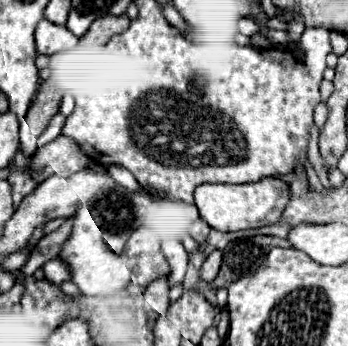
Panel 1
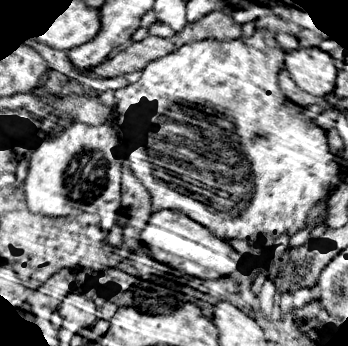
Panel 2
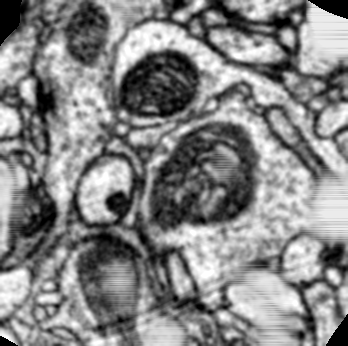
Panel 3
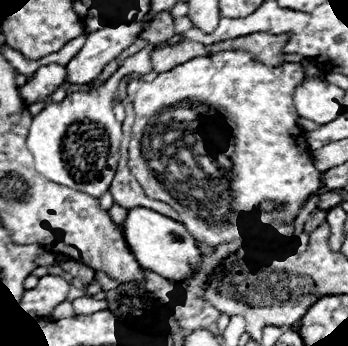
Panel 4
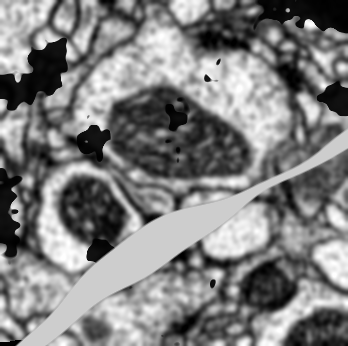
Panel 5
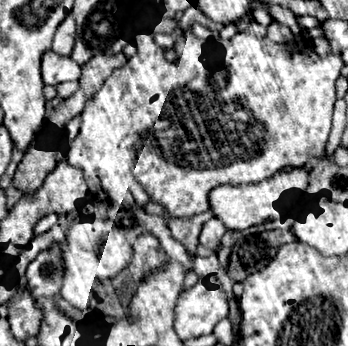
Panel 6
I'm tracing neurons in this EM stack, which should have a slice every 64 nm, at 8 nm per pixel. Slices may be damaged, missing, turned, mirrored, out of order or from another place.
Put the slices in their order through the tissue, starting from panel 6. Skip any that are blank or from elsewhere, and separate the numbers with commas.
6, 1, 2, 5, 4, 3

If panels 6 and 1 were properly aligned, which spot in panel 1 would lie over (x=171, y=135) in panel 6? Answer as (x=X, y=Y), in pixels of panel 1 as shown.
(x=161, y=136)

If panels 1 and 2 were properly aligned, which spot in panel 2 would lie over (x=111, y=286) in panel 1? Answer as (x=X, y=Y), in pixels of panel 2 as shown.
(x=46, y=213)

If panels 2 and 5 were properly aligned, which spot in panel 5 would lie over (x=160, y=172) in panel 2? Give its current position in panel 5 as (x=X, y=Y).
(x=155, y=167)

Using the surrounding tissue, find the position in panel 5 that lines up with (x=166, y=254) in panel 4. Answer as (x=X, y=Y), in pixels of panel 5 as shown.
(x=240, y=233)

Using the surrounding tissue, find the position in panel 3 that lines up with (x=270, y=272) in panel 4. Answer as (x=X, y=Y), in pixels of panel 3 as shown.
(x=126, y=309)

